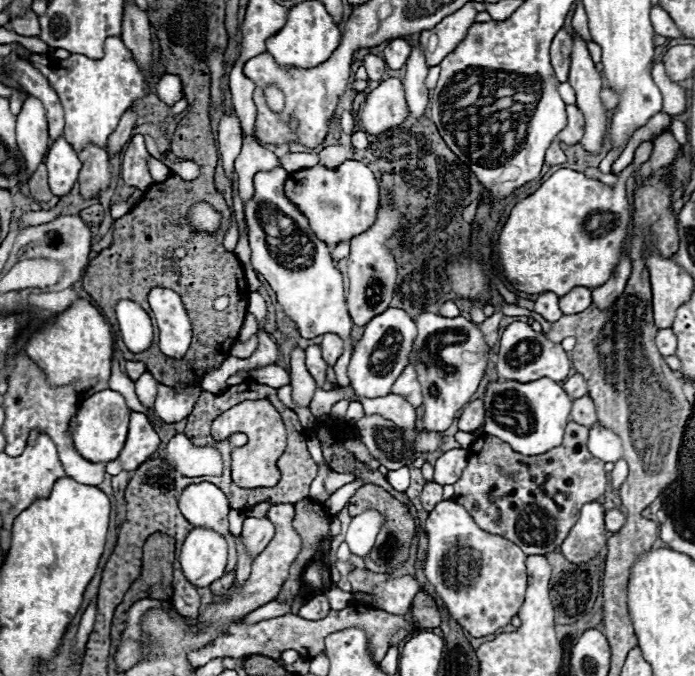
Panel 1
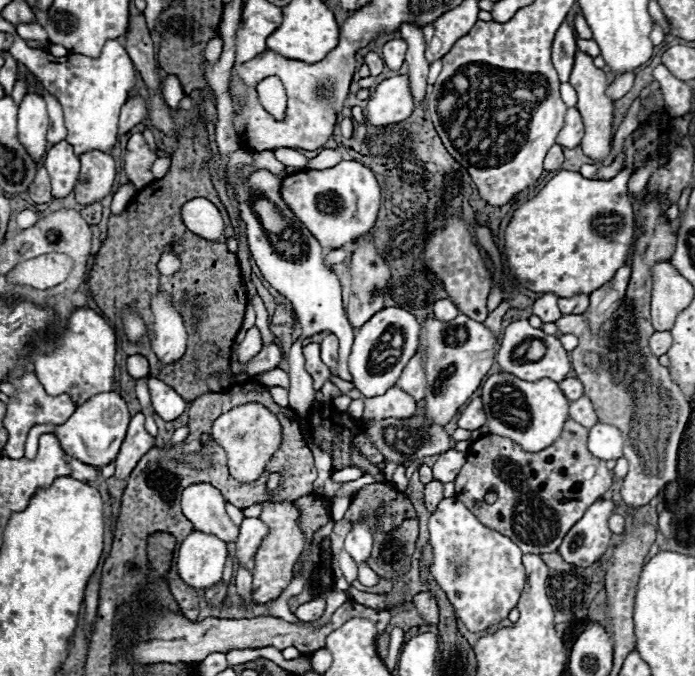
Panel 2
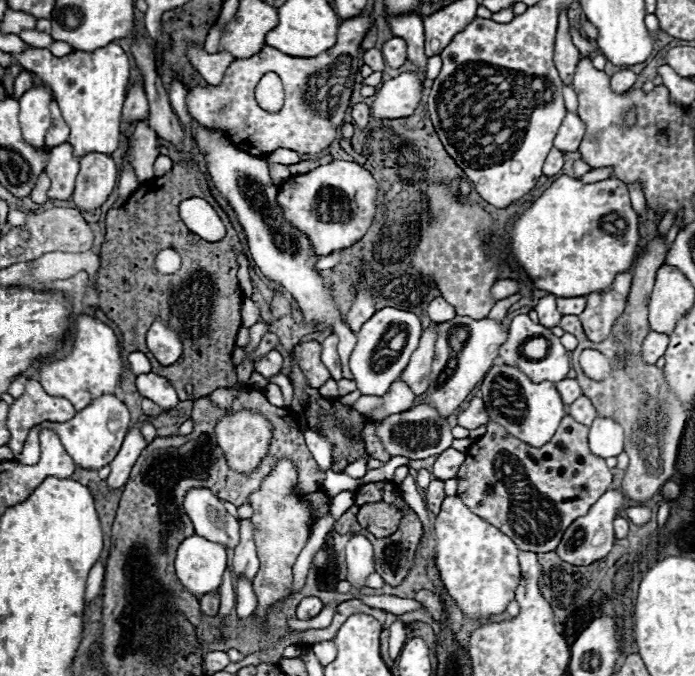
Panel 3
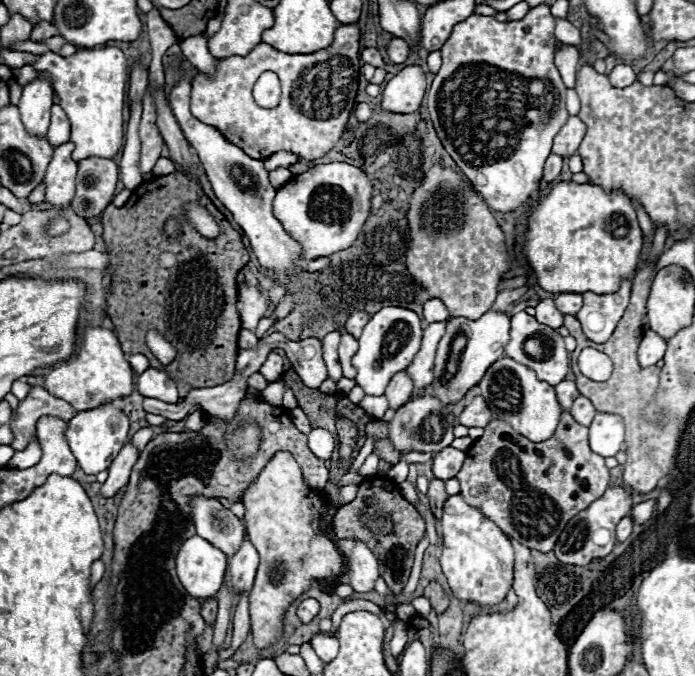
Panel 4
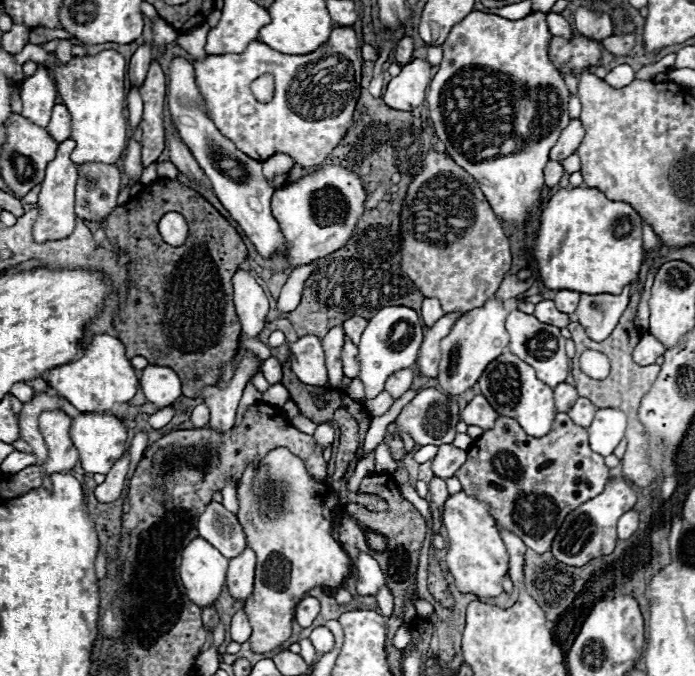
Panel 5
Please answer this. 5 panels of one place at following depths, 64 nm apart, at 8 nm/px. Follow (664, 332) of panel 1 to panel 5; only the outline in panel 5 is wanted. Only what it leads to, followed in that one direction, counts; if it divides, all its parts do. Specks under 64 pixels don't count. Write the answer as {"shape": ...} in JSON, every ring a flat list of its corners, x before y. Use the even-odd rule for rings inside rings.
{"shape":[[644,334,642,336,642,340,640,340,640,344,636,346,636,350,634,350,634,360,640,364,640,366,650,366,650,364,654,364,656,362,656,358,658,356,662,356,664,354,664,344,662,342,658,342,652,334]]}

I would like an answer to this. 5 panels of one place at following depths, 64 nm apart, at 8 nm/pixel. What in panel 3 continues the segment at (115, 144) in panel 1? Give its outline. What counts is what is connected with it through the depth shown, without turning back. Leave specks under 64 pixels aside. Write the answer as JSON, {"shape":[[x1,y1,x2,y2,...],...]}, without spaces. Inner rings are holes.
{"shape":[[134,84,126,96,122,120,126,124,134,124,134,122,146,120,146,116,148,116,148,100,146,100,144,88,142,88,142,84]]}

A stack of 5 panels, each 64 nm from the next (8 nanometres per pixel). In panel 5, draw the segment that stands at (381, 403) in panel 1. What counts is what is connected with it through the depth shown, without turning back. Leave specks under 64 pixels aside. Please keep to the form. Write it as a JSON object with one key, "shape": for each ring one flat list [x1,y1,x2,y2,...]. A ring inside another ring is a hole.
{"shape":[[404,368,402,372,394,372,394,376,390,376,390,380,386,382,386,392,398,400,400,396,404,396,404,392,410,390,410,384,412,384,412,370,410,368]]}

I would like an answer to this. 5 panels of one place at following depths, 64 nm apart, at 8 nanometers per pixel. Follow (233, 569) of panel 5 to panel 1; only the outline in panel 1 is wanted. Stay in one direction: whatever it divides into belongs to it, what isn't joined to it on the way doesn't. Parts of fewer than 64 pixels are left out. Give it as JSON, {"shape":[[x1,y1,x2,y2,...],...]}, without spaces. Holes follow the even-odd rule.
{"shape":[[264,516,264,518,246,518,244,520,244,530,242,538,252,556,258,556,266,548,266,544,274,538,274,524]]}

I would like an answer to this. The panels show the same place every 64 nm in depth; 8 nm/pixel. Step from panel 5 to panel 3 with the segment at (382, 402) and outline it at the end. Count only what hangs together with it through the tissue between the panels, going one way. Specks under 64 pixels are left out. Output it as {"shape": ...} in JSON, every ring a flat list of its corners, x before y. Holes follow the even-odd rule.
{"shape":[[360,396,360,398,352,404,352,408,354,408,356,412,360,412,360,414,368,414,368,412,374,410,380,402,382,402,382,400,380,400,378,396]]}

